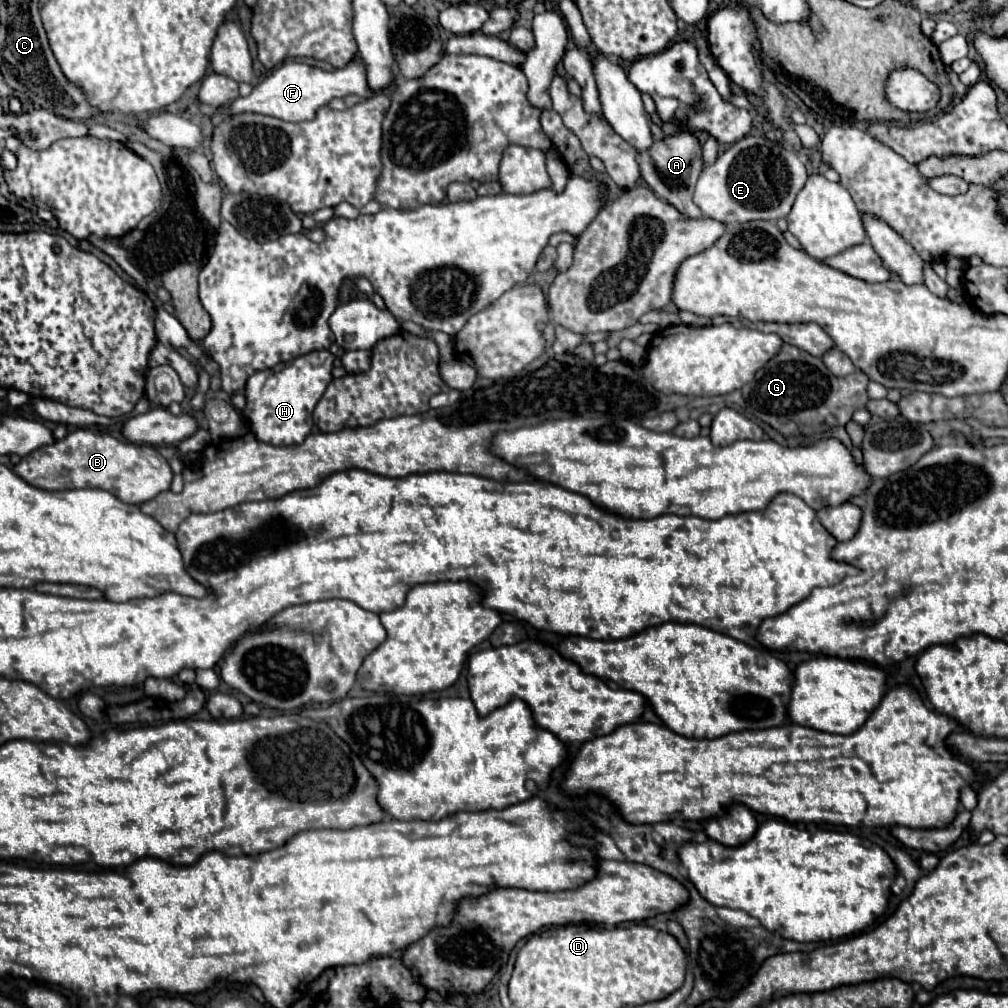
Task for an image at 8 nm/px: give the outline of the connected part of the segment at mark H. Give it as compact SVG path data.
M319 350L307 356L299 356L291 360L291 364L279 364L275 366L275 370L269 368L255 372L245 386L247 406L243 410L243 416L251 424L251 430L257 434L257 438L273 446L301 444L313 428L311 414L333 378L331 370L333 354L329 350Z

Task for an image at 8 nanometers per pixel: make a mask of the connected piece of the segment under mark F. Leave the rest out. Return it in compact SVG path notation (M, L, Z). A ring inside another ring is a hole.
M359 60L349 62L341 70L325 72L319 68L311 68L303 62L285 62L281 68L277 66L261 84L253 88L253 92L247 98L237 98L229 108L227 114L243 114L243 112L253 112L253 114L263 114L263 116L273 116L285 122L303 122L303 120L313 120L317 110L327 106L333 98L343 98L347 94L359 94L363 98L373 96L365 82L365 66Z

